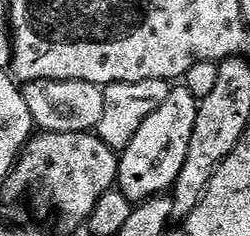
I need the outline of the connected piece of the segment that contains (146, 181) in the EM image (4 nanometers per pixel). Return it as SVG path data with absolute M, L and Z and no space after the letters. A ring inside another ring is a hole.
M173 88L166 95L166 103L138 127L138 135L119 154L120 176L118 188L133 203L147 201L149 197L167 194L178 177L178 171L186 163L186 151L190 135L194 131L198 99L189 89Z

